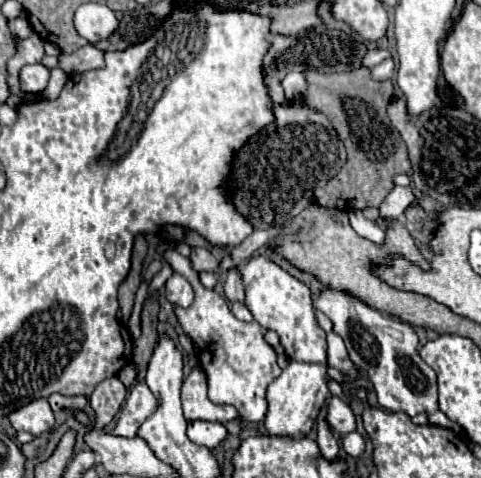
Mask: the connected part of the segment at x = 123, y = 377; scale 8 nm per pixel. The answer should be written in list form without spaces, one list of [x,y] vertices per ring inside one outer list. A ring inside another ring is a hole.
[[[130,363],[122,368],[117,376],[124,386],[126,386],[127,389],[130,389],[131,385],[136,381],[137,372],[134,365]]]

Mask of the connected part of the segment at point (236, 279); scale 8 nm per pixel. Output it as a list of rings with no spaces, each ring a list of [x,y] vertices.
[[[228,270],[228,278],[226,278],[226,284],[224,284],[224,294],[230,302],[244,304],[244,286],[242,286],[240,274],[236,270]]]

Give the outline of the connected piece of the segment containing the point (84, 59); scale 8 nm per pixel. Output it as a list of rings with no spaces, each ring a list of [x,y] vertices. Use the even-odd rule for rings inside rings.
[[[92,44],[76,50],[76,52],[70,54],[70,56],[66,56],[66,54],[60,56],[60,68],[62,68],[66,74],[84,72],[84,70],[102,68],[102,66],[104,66],[104,52],[100,52],[100,50],[98,50],[96,46],[92,46]]]

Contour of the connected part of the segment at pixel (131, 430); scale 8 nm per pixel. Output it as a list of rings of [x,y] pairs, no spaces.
[[[136,382],[132,386],[132,390],[126,396],[124,408],[120,412],[120,420],[114,428],[114,434],[120,436],[136,436],[138,426],[150,416],[154,414],[154,410],[158,408],[158,400],[154,398],[154,394],[150,394],[150,388],[146,386],[146,382]]]

